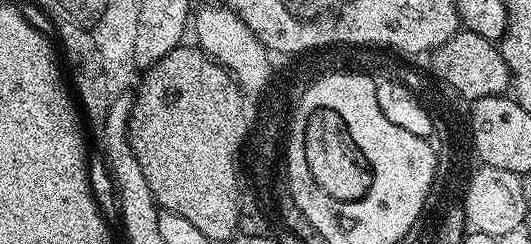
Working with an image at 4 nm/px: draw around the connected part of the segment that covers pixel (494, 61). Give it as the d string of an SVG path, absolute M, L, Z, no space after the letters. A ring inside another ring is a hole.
M459 29L444 45L440 45L429 56L433 74L442 83L447 83L466 101L480 97L506 95L511 90L510 70L504 61L497 42L490 42L479 34Z

